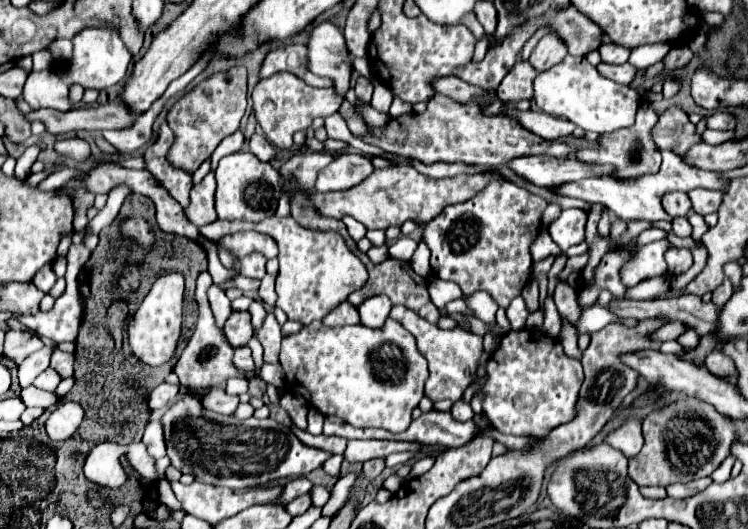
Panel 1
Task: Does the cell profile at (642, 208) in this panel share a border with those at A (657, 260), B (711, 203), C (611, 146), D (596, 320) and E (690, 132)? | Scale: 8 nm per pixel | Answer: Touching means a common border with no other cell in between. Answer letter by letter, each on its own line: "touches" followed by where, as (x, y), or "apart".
A: apart
B: touches (704, 188)
C: touches (644, 173)
D: apart
E: touches (672, 151)

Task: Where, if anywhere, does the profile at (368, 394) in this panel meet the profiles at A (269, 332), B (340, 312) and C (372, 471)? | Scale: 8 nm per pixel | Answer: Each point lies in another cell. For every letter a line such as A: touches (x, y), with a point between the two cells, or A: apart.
A: touches (280, 348)
B: touches (339, 326)
C: apart

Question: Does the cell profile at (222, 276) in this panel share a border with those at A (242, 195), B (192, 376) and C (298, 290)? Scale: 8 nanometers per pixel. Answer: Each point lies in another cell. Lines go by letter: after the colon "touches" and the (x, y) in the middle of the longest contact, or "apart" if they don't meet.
A: apart
B: touches (210, 276)
C: touches (209, 240)

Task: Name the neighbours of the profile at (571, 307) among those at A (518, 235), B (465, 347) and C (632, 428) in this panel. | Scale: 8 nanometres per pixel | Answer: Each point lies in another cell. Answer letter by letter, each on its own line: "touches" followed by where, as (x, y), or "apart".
A: apart
B: apart
C: apart

